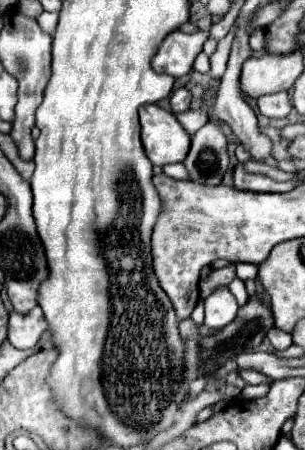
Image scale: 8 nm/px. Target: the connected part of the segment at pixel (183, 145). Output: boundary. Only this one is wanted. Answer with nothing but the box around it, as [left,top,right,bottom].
[140,104,190,166]

